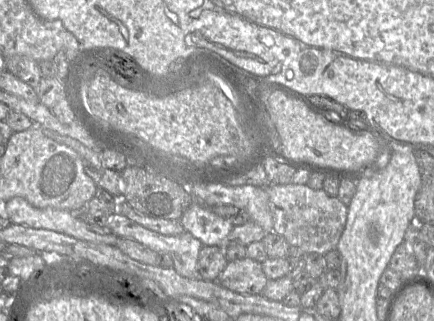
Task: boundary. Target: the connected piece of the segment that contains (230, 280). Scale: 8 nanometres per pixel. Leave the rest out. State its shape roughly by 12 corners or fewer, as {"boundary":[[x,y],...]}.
{"boundary":[[228,261],[217,282],[261,294],[268,279],[260,262]]}

